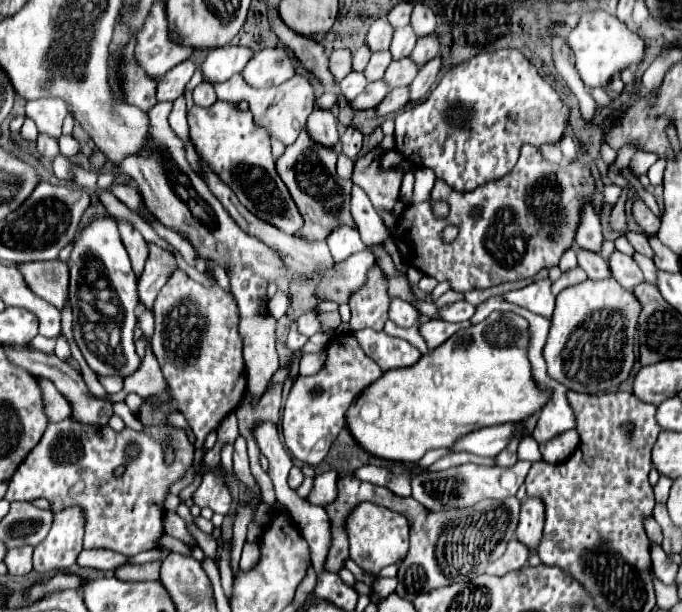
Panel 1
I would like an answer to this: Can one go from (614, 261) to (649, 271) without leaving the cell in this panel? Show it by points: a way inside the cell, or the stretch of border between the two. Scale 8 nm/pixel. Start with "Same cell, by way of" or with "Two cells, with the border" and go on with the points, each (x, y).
Two cells, with the border (632, 256), (632, 258), (637, 262), (639, 269), (641, 269), (641, 271), (643, 272), (644, 280)

